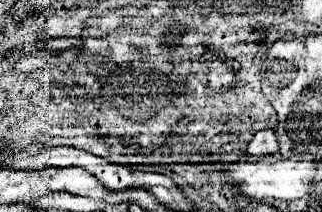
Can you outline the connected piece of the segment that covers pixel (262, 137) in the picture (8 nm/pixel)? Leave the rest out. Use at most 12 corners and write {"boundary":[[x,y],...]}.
{"boundary":[[273,129],[257,131],[247,147],[251,155],[279,151]]}

